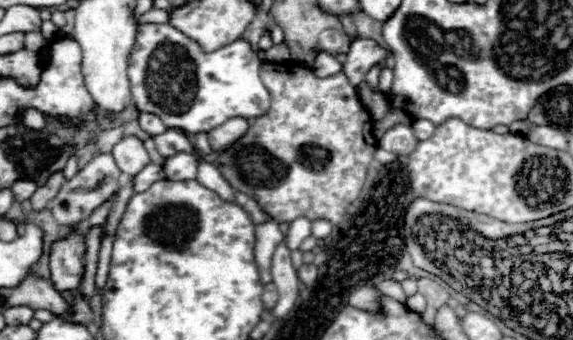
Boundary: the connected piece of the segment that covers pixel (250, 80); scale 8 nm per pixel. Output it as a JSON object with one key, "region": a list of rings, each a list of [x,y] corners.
{"region":[[[140,25],[134,49],[130,53],[128,63],[128,79],[134,105],[138,111],[146,111],[158,115],[166,127],[174,127],[184,131],[186,135],[208,133],[214,127],[226,123],[232,117],[256,119],[268,113],[270,95],[260,81],[260,59],[258,53],[250,47],[246,39],[236,39],[230,45],[224,45],[212,53],[206,53],[194,39],[186,37],[172,25]]]}

